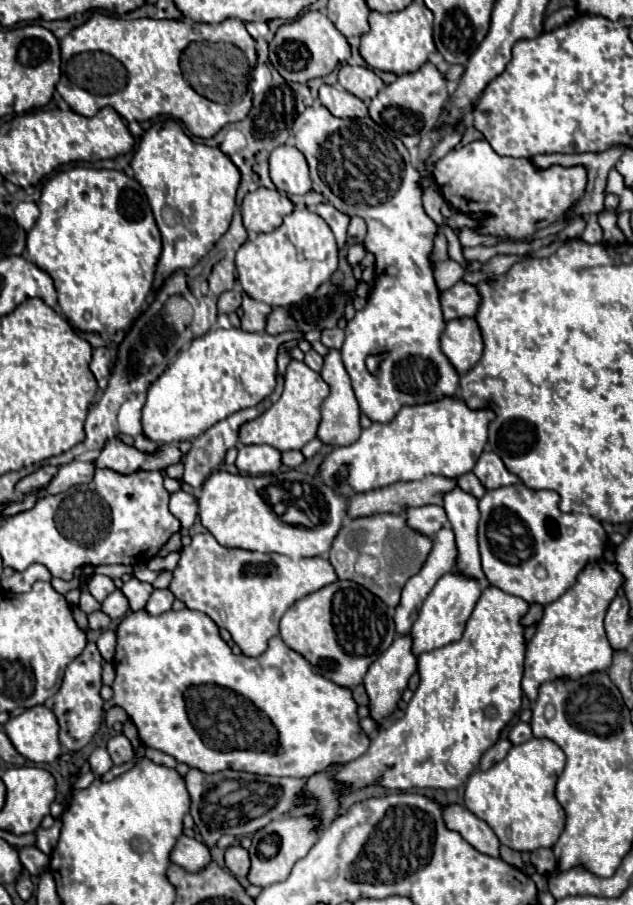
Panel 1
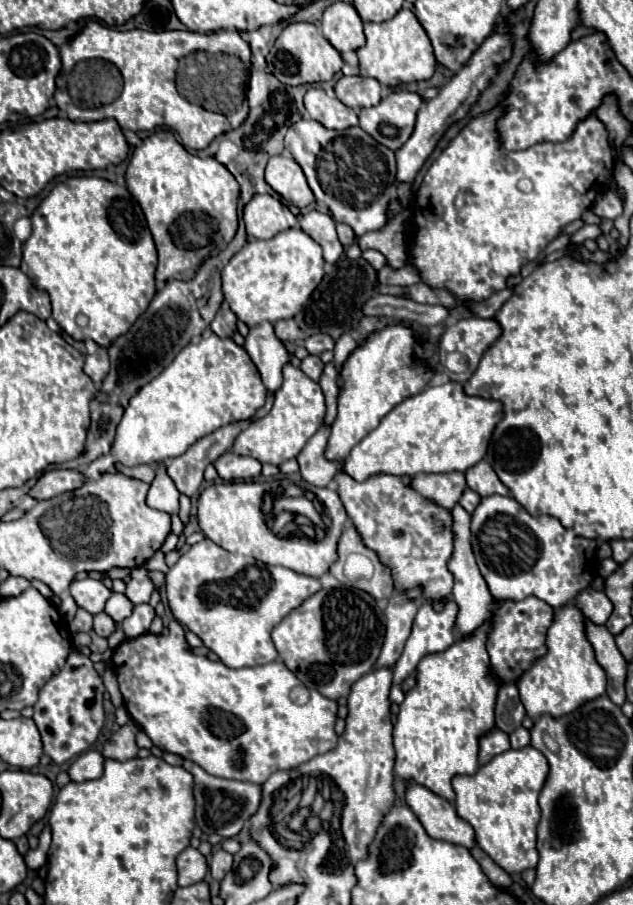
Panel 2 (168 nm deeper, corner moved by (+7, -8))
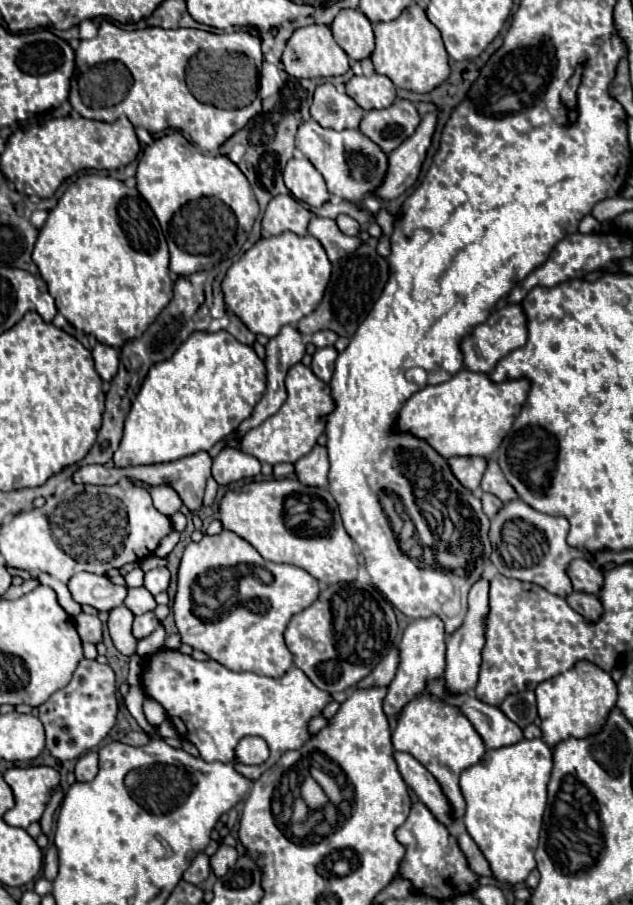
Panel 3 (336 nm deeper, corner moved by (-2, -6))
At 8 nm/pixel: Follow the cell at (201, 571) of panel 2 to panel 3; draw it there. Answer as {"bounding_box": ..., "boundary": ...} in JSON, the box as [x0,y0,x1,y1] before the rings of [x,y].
{"bounding_box":[172,529,320,677],"boundary":[[[224,529],[218,535],[204,535],[198,543],[188,543],[178,571],[178,591],[172,611],[182,643],[204,651],[210,659],[230,671],[252,671],[256,675],[282,677],[292,667],[292,653],[288,651],[282,633],[292,615],[306,609],[318,593],[320,587],[312,575],[294,565],[264,561],[258,551],[246,543],[246,539]]]}

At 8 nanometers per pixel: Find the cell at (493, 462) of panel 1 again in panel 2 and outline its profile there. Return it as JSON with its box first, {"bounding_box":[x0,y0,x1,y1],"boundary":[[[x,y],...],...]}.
{"bounding_box":[465,461,509,497],"boundary":[[[481,461],[473,469],[467,469],[465,479],[467,479],[467,487],[473,489],[475,493],[479,493],[481,497],[509,493],[509,489],[499,481],[499,477],[495,475],[495,471],[491,469],[491,465],[487,461]]]}

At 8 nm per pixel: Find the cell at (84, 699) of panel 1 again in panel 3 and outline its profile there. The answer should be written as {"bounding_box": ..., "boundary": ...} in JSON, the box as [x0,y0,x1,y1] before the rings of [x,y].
{"bounding_box":[38,659,118,759],"boundary":[[[82,659],[74,671],[70,683],[50,695],[46,703],[38,707],[38,719],[46,731],[46,747],[56,759],[78,759],[86,751],[98,747],[116,723],[118,701],[116,701],[116,679],[110,665]]]}

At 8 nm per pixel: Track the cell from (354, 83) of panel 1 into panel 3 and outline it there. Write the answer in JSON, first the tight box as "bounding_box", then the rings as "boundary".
{"bounding_box":[346,75,396,111],"boundary":[[[384,75],[352,77],[346,83],[346,93],[366,111],[390,107],[396,99],[396,87]]]}

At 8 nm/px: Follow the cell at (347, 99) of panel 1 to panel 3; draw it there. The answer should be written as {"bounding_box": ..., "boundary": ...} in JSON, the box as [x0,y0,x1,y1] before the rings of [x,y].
{"bounding_box":[310,83,364,131],"boundary":[[[322,83],[314,91],[310,115],[322,127],[342,131],[342,129],[356,129],[364,115],[364,109],[346,93],[336,91],[332,83]]]}

